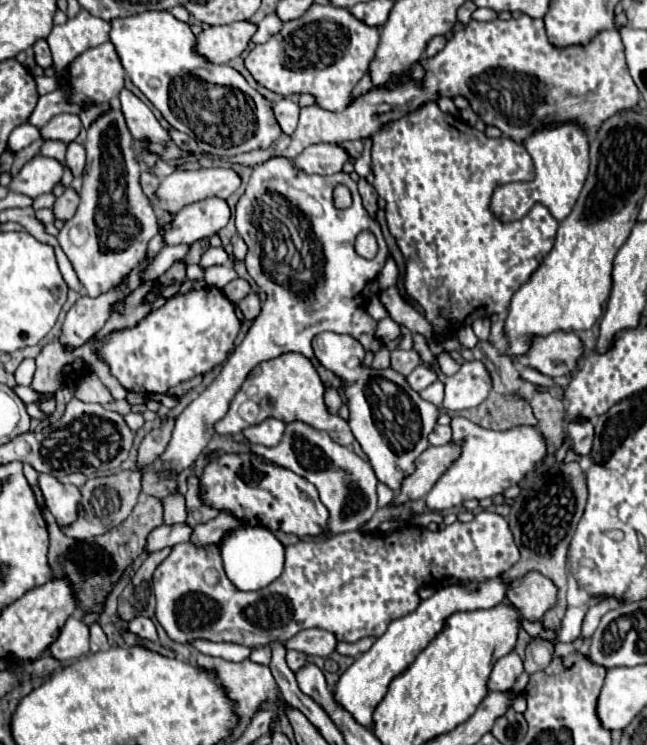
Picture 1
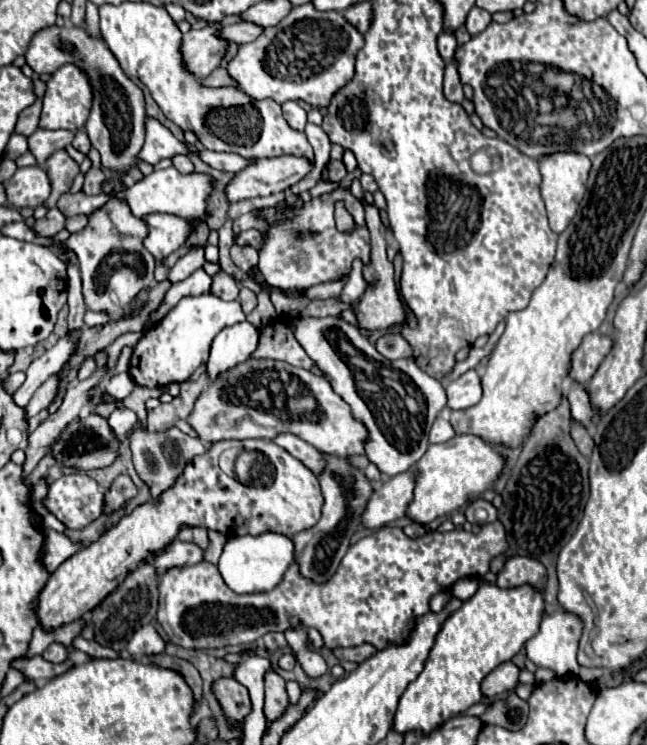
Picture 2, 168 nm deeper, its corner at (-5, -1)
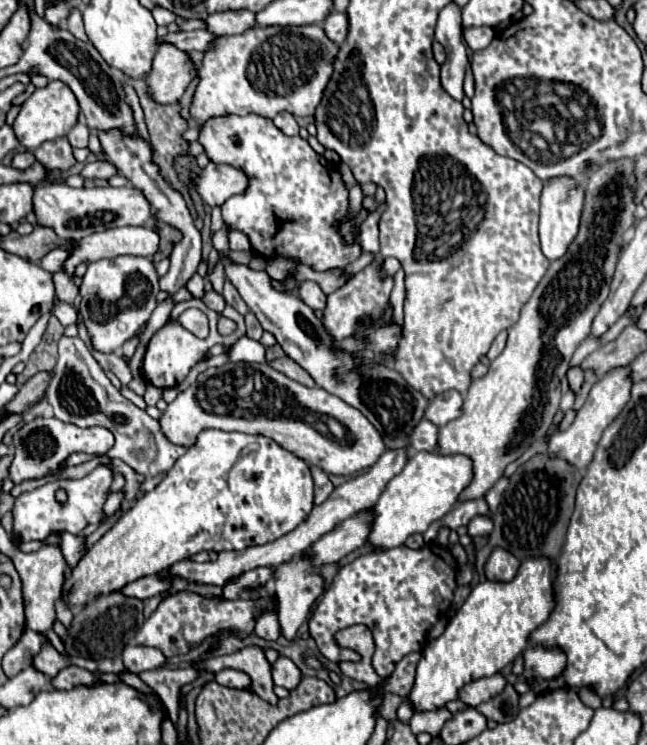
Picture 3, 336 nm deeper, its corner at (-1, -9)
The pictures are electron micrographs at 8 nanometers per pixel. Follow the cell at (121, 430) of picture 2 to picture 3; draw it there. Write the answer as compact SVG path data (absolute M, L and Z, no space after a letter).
M35 417L29 423L19 425L13 433L13 461L9 465L9 479L19 485L27 479L41 479L47 475L57 475L63 471L63 463L73 453L101 455L113 447L113 433L105 427L87 427L81 429L73 423L63 423L57 417Z

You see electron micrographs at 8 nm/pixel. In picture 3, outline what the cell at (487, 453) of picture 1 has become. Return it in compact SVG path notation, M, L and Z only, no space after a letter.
M425 451L415 453L403 471L387 483L377 503L367 509L373 513L367 543L373 549L387 551L403 545L413 533L425 533L433 521L445 517L453 509L457 495L469 485L471 477L471 463L465 459L465 455L437 455Z

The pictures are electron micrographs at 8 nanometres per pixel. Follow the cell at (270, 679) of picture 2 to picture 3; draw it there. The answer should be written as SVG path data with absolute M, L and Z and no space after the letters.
M249 645L233 655L221 655L221 657L209 657L201 663L195 665L197 669L207 669L207 671L221 671L225 667L243 671L251 677L251 689L265 699L267 703L277 703L277 695L273 693L273 679L271 679L271 665L265 659L265 651L261 647Z

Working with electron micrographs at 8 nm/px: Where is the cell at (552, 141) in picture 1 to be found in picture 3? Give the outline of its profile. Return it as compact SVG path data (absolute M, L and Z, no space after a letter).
M571 177L551 179L545 183L541 193L541 221L539 221L539 239L541 239L541 251L549 261L561 259L573 239L579 231L579 219L583 211L583 191L573 191L573 183L577 183Z

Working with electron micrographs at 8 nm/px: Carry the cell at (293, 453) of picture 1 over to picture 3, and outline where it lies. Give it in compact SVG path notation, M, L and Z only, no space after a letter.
M287 561L285 565L277 567L277 575L273 577L275 587L277 587L277 599L279 599L279 623L281 631L287 639L293 639L301 623L305 621L311 603L319 597L323 591L323 579L317 575L315 567L309 567L309 563L293 563Z

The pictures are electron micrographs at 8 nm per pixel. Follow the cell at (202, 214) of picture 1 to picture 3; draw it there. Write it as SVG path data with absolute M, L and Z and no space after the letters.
M113 227L109 231L101 231L97 235L89 235L85 239L75 241L75 247L67 251L67 259L63 263L63 271L73 275L77 265L93 263L105 257L119 255L139 255L151 259L159 247L159 235L155 229L145 227Z

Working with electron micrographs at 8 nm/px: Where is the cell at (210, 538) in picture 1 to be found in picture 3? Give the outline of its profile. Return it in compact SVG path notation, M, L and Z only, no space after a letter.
M149 575L149 577L141 577L141 579L135 579L131 583L127 583L121 593L125 597L135 597L135 599L147 599L147 597L153 597L165 589L169 589L171 583L161 583L161 579L157 579L157 575Z

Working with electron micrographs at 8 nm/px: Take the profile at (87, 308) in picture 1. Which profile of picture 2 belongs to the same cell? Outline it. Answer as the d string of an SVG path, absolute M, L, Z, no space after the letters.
M69 331L65 337L61 337L49 351L45 351L39 359L35 359L27 373L25 383L13 393L13 399L19 407L27 407L27 403L31 401L33 393L37 391L37 387L41 383L45 383L51 375L59 373L63 369L63 365L77 353L79 347L79 331Z

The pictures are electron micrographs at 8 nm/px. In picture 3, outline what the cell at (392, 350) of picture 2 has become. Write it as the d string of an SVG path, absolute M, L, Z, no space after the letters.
M399 269L395 273L395 287L391 293L391 305L397 319L403 319L403 301L405 301L405 271Z

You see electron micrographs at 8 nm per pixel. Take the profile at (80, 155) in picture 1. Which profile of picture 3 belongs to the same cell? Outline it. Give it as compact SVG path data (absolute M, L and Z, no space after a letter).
M77 121L77 125L69 131L67 135L69 143L73 147L87 147L87 139L89 139L89 127L85 121Z

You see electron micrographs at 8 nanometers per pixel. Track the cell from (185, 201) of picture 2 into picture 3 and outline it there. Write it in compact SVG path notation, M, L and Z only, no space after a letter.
M39 183L33 189L33 213L39 227L49 227L59 239L83 239L85 235L107 231L123 225L155 227L157 217L153 205L135 187L97 187L97 189L73 189L65 183Z

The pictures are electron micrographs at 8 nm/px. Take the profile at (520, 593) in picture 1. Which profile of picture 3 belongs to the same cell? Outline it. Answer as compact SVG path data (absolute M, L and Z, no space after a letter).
M497 547L493 549L493 553L485 563L485 577L489 581L509 581L517 573L517 567L519 567L519 559L509 551Z

